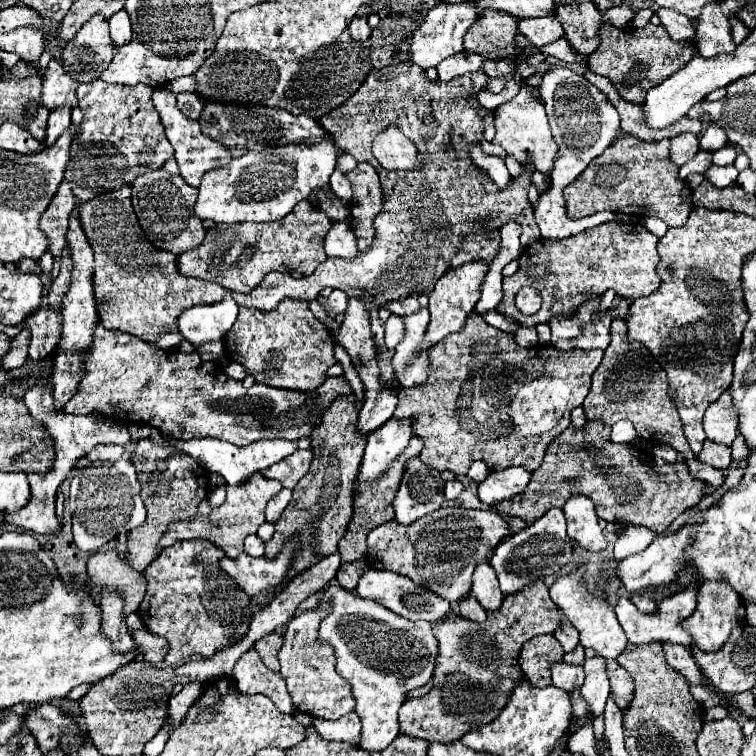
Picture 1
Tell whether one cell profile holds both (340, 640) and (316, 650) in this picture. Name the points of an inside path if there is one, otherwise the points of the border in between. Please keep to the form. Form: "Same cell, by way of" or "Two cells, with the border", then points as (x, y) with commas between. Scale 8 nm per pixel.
Two cells, with the border (329, 615), (327, 619), (324, 619), (324, 622), (321, 622), (319, 640), (329, 643), (335, 649), (335, 654), (337, 655), (336, 669), (338, 671)

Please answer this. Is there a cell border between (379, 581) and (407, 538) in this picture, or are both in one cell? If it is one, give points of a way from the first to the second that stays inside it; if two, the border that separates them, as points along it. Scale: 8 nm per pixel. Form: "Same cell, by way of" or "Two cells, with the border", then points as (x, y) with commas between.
Two cells, with the border (369, 567), (375, 568), (375, 570), (396, 572), (397, 574), (407, 576), (415, 584), (425, 587), (427, 590), (432, 590), (436, 594)

